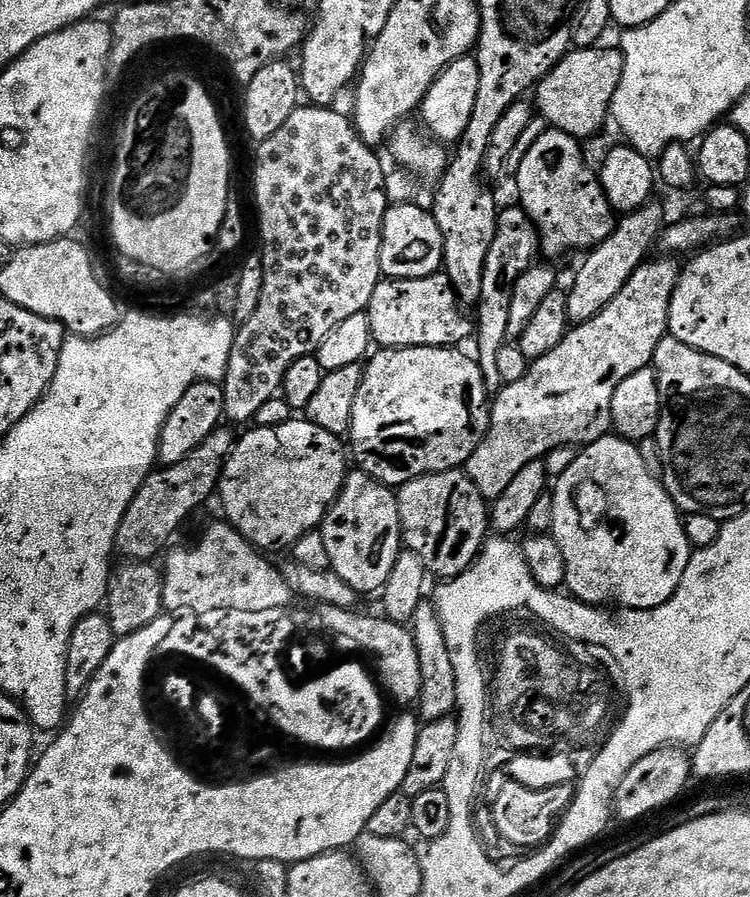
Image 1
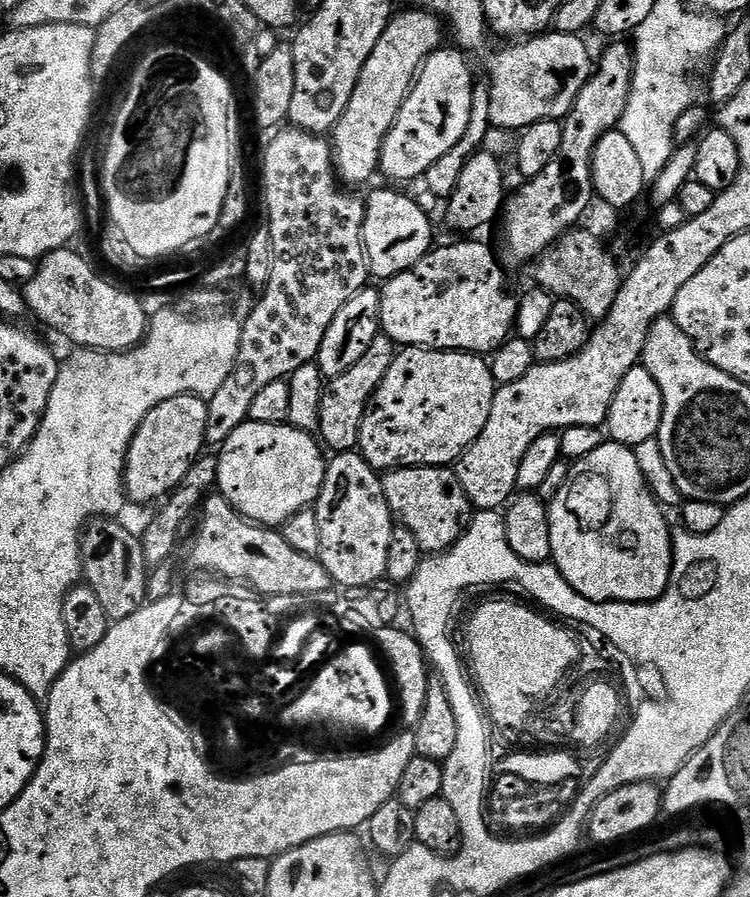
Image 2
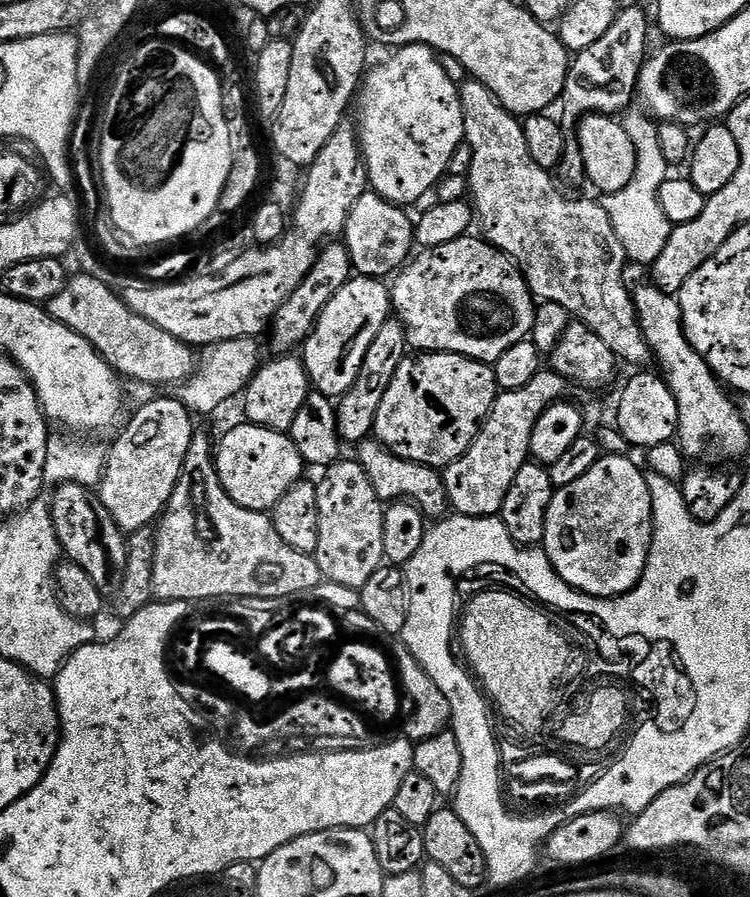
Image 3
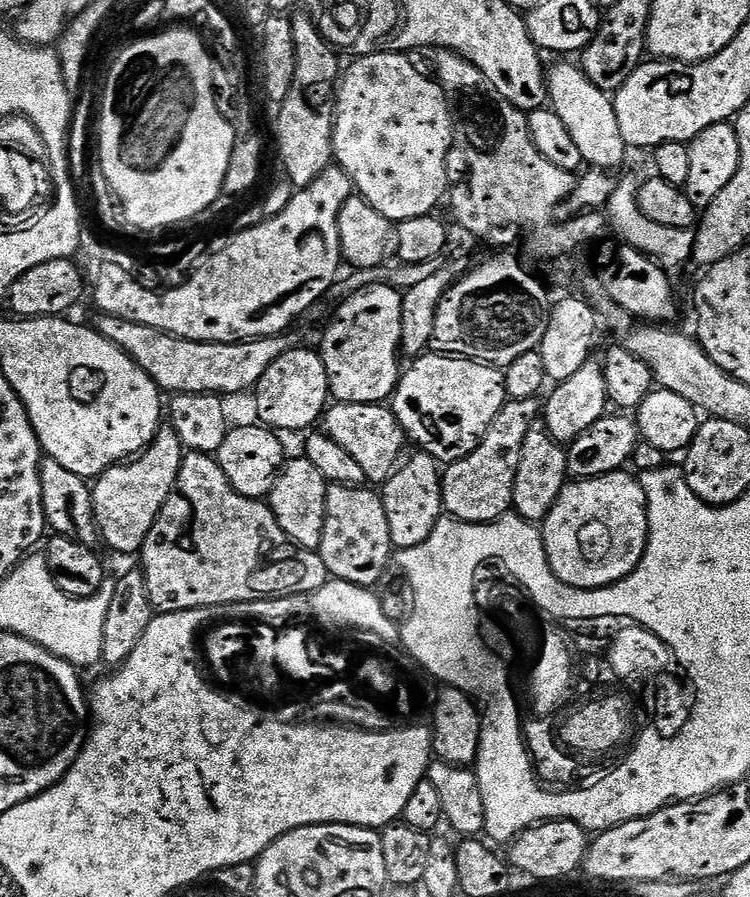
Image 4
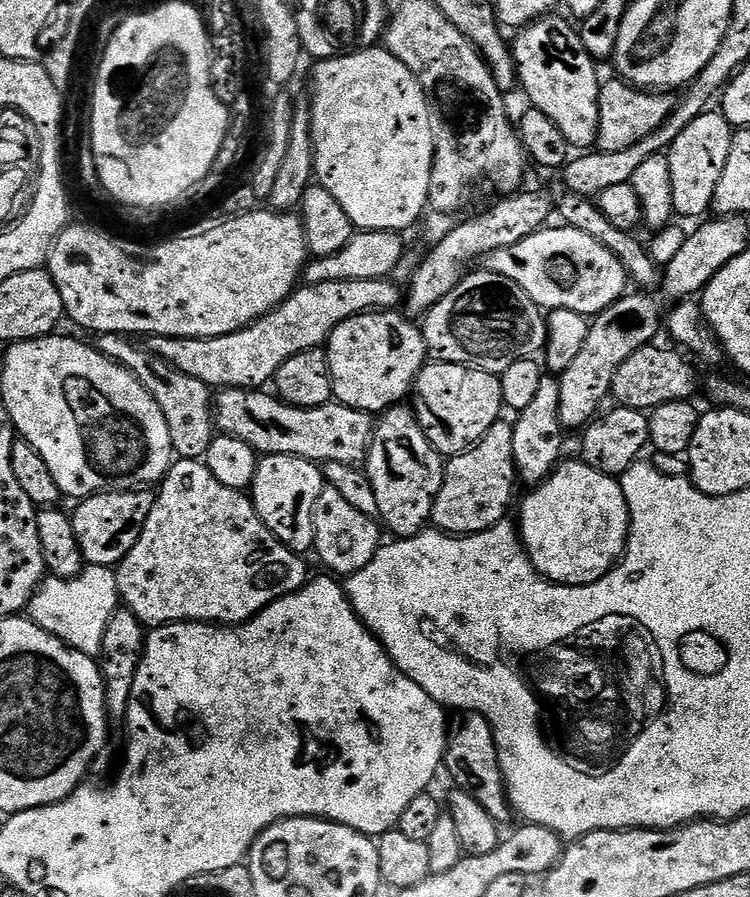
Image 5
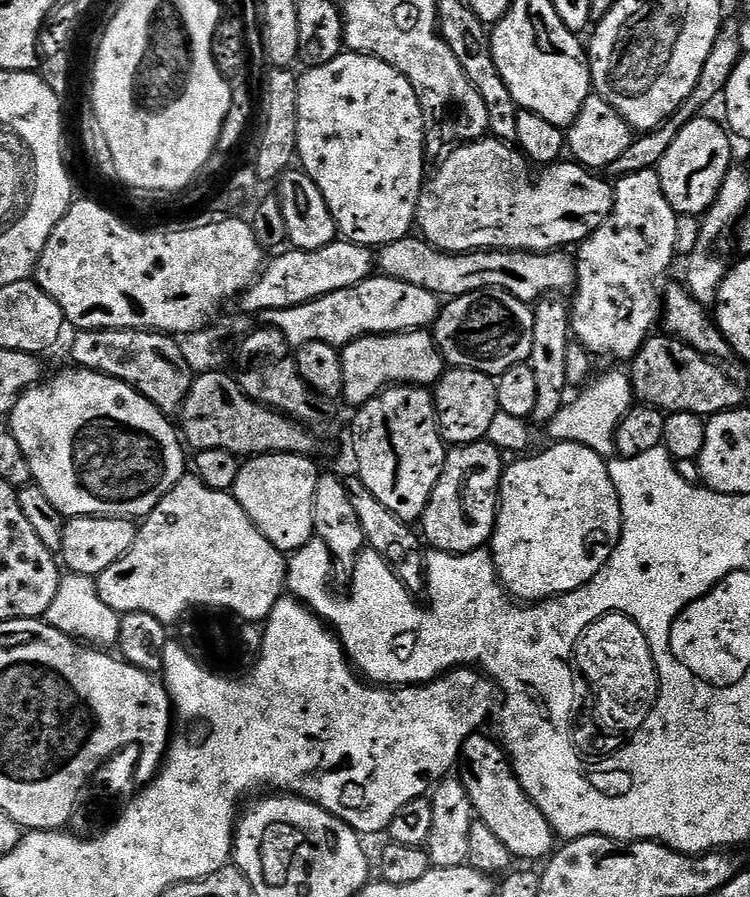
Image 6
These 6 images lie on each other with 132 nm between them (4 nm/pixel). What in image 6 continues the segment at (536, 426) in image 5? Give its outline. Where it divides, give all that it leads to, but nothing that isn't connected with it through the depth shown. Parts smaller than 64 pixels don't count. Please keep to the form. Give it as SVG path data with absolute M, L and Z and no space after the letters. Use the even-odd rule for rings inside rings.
M556 294L535 301L534 346L530 363L534 370L534 378L538 381L538 403L534 406L531 419L537 420L541 426L547 426L566 403L564 391L570 388L570 382L566 378L566 350L573 342L569 301Z

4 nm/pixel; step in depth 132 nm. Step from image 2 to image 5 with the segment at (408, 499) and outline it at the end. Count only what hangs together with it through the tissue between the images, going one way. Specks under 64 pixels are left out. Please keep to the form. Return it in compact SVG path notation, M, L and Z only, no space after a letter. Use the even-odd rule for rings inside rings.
M225 388L217 391L214 396L214 417L215 427L223 435L246 442L246 446L253 448L257 454L297 456L320 466L326 462L342 462L351 468L360 468L368 459L374 431L374 416L371 412L363 412L339 402L329 402L317 408L299 408L287 404L271 391L250 388Z

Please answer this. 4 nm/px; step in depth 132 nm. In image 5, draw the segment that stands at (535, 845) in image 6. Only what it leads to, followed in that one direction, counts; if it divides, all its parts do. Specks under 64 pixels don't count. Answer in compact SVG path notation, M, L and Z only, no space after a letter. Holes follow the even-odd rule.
M468 714L468 717L460 724L460 729L451 733L448 741L448 750L444 753L443 767L448 768L448 772L452 775L452 780L456 783L455 787L461 792L469 792L480 805L486 810L486 814L490 814L490 818L494 818L496 823L504 826L507 825L508 819L513 819L514 813L512 805L508 802L508 793L504 786L504 774L502 766L498 760L498 746L494 738L494 730L490 726L490 722L486 722L486 718L479 714Z

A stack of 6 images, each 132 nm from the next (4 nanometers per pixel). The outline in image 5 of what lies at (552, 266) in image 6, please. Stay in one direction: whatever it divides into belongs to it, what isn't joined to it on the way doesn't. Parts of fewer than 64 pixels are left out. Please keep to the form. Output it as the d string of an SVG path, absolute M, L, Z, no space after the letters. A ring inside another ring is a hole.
M545 226L539 232L522 238L506 250L494 250L486 257L487 271L502 274L510 282L518 282L526 294L542 310L574 310L586 318L594 318L629 291L630 279L623 263L610 250L582 230Z

